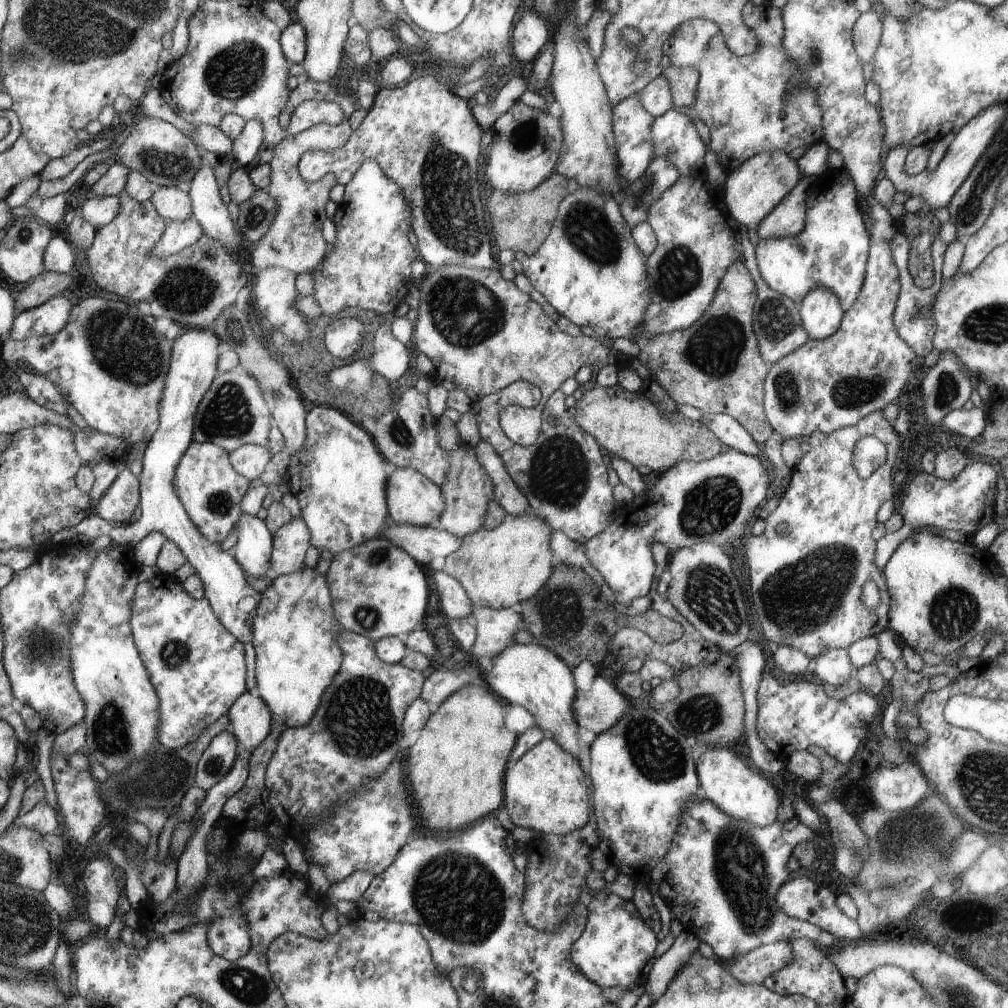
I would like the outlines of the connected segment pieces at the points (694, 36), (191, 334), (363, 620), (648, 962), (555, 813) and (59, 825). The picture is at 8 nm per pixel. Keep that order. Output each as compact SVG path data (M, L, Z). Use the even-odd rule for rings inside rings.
M769 1L759 6L749 2L745 5L744 22L754 30L754 36L758 38L758 52L754 54L737 56L728 48L720 26L706 19L686 20L677 28L664 49L665 56L670 59L673 67L688 68L689 65L694 65L700 74L698 93L690 108L696 111L698 118L710 129L709 150L714 152L727 176L760 152L782 150L789 154L796 148L812 147L824 140L824 118L822 108L818 106L818 92L806 90L804 86L798 86L796 90L796 86L790 84L798 82L798 70L792 66L785 50L785 26L781 10Z
M200 328L187 329L182 336L177 337L171 347L171 360L169 375L166 376L165 391L161 399L161 412L160 412L160 427L157 434L150 438L146 447L146 452L142 456L142 473L138 476L139 480L139 506L142 512L140 519L130 525L108 524L103 518L96 514L87 516L81 523L73 526L71 529L57 532L50 540L54 544L61 543L62 541L74 540L74 538L84 535L87 536L90 542L96 540L99 536L107 536L113 542L122 545L138 544L146 535L151 532L160 532L164 534L168 540L175 542L178 548L182 550L186 560L194 567L196 574L201 577L205 585L205 599L209 600L220 621L242 644L252 643L254 638L252 618L257 614L258 602L260 594L256 594L256 590L246 582L246 576L238 564L228 551L222 552L218 548L218 542L213 542L205 536L204 533L194 524L190 518L185 505L183 504L177 488L175 487L175 475L177 474L177 466L181 463L182 456L189 450L190 444L193 443L194 435L194 416L200 400L206 394L206 390L210 388L212 380L216 378L218 373L218 344L223 342L220 335L209 332L209 330L202 330Z
M370 538L360 546L334 554L325 575L328 577L337 619L343 628L367 636L374 642L385 637L398 637L404 641L416 629L416 624L422 622L426 616L426 606L430 598L426 570L410 556L410 553L398 545L390 544L389 540Z
M593 893L589 904L589 918L585 931L573 944L571 960L590 981L602 988L630 989L634 984L644 985L654 961L656 936L648 928L640 910L616 894Z
M547 736L506 771L504 804L516 826L544 834L567 835L584 828L592 819L592 786L579 760ZM518 804L524 808L522 814L514 812L513 807Z
M45 798L37 805L33 806L32 810L22 816L16 818L18 826L30 827L45 835L65 832L64 824L60 819L60 814L53 810L47 803Z

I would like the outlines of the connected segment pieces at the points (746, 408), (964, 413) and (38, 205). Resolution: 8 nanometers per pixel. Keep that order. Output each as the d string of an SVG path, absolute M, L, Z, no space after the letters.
M742 261L730 264L720 290L714 296L710 309L693 325L685 330L650 337L643 341L638 360L650 370L651 377L678 406L688 405L706 413L725 413L741 422L758 444L772 436L773 426L769 424L764 408L764 380L768 364L760 356L758 340L752 326L752 312L756 302L756 284Z
M962 407L960 410L948 412L941 422L950 426L953 434L959 433L965 437L975 439L981 436L986 429L986 410L976 407L972 410L965 410Z
M37 192L28 199L26 206L32 210L39 220L50 226L67 226L65 222L66 206L70 192L60 193L54 197L42 199Z

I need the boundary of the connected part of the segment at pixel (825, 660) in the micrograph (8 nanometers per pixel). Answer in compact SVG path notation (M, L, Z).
M827 649L814 658L816 675L832 690L837 690L849 682L856 672L850 664L846 649Z

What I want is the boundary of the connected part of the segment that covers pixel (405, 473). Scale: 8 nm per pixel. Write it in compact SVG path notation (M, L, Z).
M393 466L388 482L389 518L412 526L436 526L445 511L445 497L441 488L412 468Z

